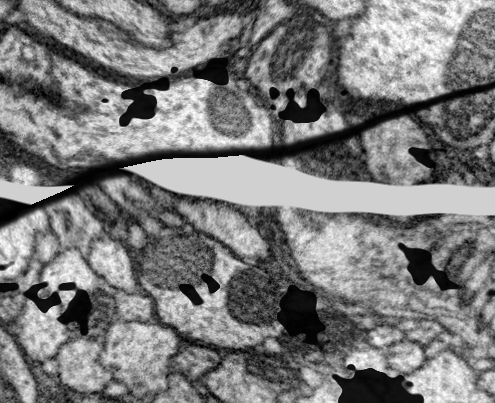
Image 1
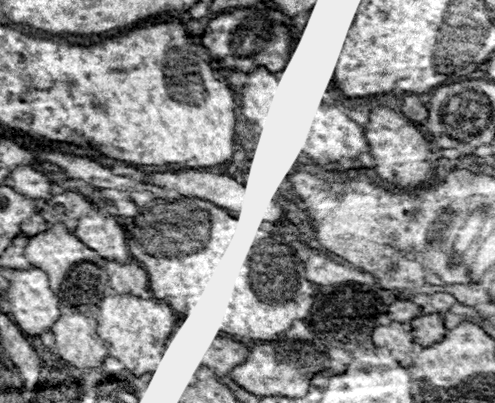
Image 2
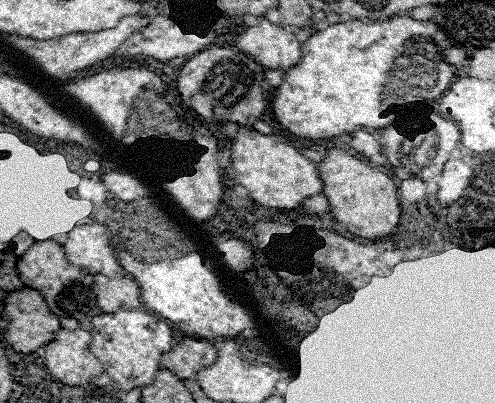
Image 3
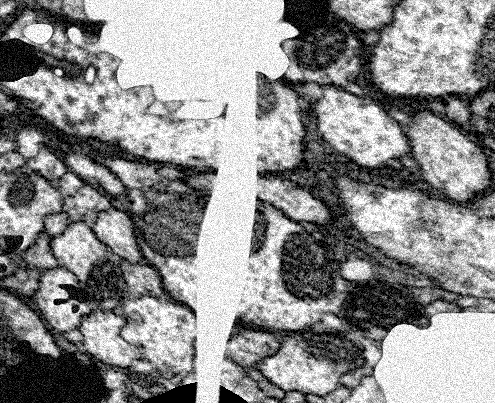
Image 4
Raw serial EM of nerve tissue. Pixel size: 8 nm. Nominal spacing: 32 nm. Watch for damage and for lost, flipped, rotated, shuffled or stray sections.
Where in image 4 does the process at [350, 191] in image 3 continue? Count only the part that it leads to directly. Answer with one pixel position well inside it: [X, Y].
[455, 167]

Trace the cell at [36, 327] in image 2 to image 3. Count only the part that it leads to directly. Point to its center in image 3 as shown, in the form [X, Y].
[31, 324]

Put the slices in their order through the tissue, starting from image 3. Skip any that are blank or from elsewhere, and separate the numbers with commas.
3, 4, 1, 2

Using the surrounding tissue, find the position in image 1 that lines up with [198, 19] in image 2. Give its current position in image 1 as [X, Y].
[242, 55]

